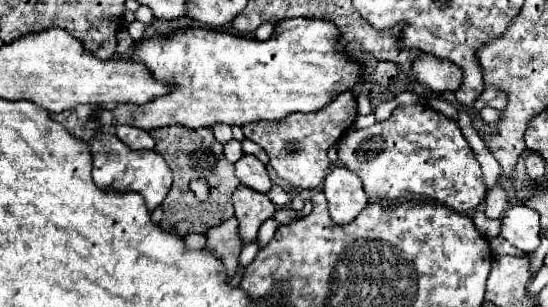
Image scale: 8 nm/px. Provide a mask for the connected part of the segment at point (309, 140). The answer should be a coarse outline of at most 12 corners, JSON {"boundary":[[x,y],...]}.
{"boundary":[[354,92],[318,112],[244,124],[292,186],[312,190],[352,128]]}

